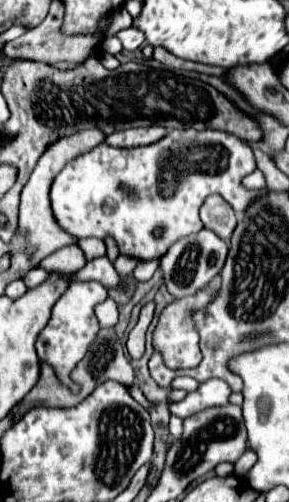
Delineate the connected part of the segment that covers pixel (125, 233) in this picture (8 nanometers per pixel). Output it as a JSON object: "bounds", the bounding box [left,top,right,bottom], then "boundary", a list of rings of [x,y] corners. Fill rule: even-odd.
{"bounds":[51,129,267,261],"boundary":[[[173,129],[157,143],[145,145],[145,147],[133,147],[133,149],[119,149],[111,147],[105,141],[93,147],[89,153],[79,155],[77,159],[69,161],[53,179],[51,185],[51,207],[55,221],[73,237],[113,237],[119,253],[149,261],[159,259],[165,255],[165,251],[181,237],[193,235],[203,229],[203,223],[199,219],[199,209],[203,201],[217,193],[221,195],[237,215],[243,215],[247,207],[259,199],[261,195],[267,195],[267,189],[245,189],[241,179],[255,171],[255,157],[251,147],[245,141],[239,141],[235,135],[215,129],[195,131],[195,129]],[[155,229],[161,229],[163,233],[159,237],[153,235]]]}

